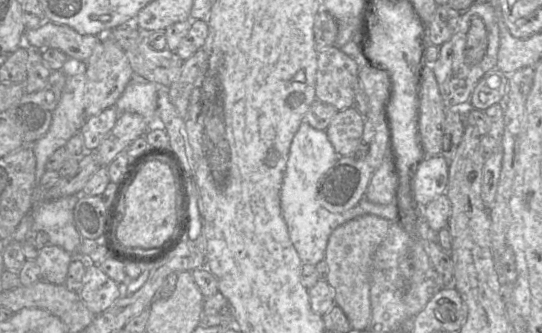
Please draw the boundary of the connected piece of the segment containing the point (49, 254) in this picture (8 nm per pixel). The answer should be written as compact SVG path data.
M44 245L35 260L40 268L41 279L53 284L64 284L73 258L72 254L59 246Z

